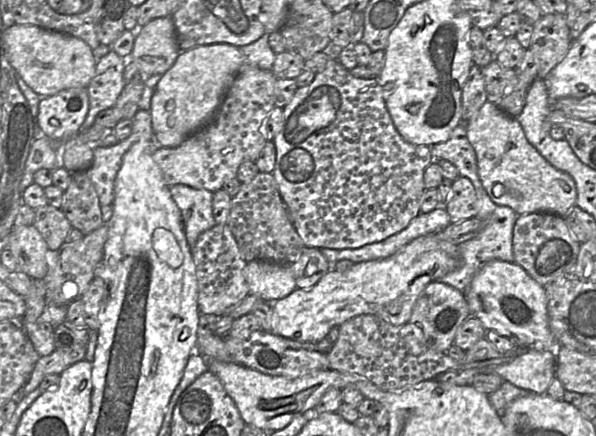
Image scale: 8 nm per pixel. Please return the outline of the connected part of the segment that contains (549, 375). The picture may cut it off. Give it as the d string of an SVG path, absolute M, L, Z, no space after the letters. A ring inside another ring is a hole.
M521 350L511 362L494 368L504 381L535 394L547 394L555 378L555 350Z

